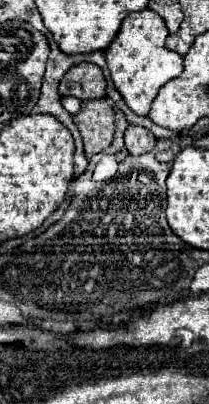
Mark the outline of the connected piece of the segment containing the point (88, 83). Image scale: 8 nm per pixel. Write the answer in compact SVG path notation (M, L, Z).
M81 62L67 70L59 84L61 96L75 96L79 100L93 100L105 96L105 78L99 66Z

